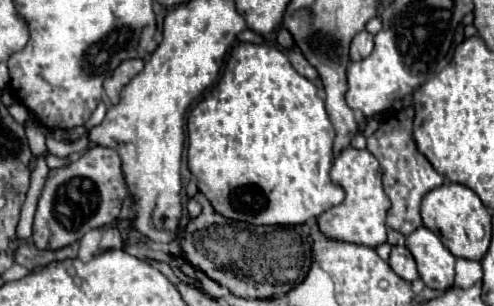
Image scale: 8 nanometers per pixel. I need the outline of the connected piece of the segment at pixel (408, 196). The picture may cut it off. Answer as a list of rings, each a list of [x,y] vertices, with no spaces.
[[[402,108],[396,116],[386,120],[380,126],[380,130],[376,130],[368,138],[368,150],[380,162],[384,190],[392,202],[392,208],[388,210],[386,224],[404,236],[408,236],[410,232],[414,232],[416,228],[422,226],[420,202],[422,202],[424,194],[428,194],[432,188],[438,188],[444,182],[444,178],[432,168],[432,164],[418,152],[418,148],[412,140],[412,118],[414,118],[414,110]]]

